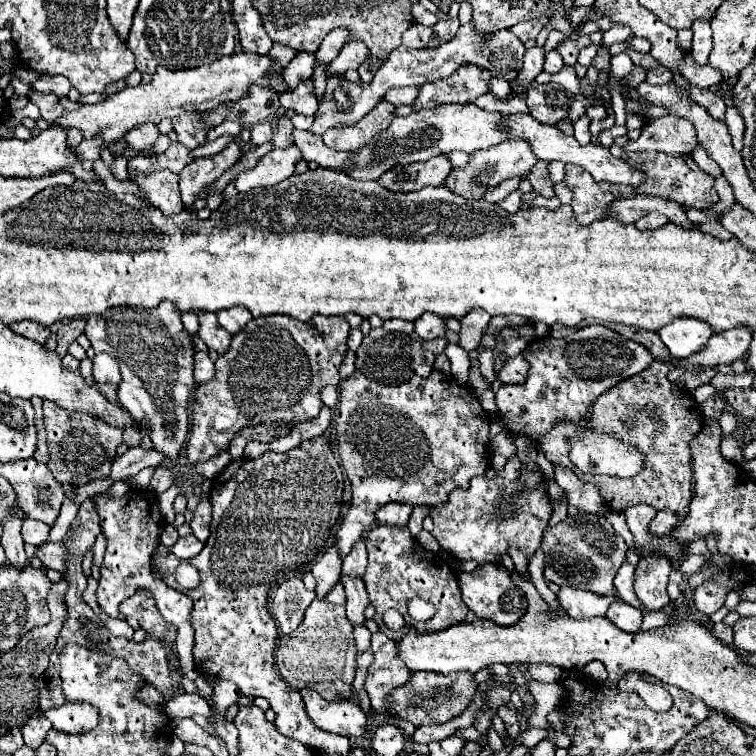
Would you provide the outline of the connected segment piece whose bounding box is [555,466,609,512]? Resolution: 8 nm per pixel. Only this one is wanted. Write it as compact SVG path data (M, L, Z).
M555 466L555 480L567 494L569 504L579 508L581 512L607 512L609 510L605 508L597 486L581 482L571 470Z

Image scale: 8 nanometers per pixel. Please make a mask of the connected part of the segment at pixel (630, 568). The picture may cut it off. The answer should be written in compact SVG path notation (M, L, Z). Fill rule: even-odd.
M625 562L619 568L617 576L615 576L615 590L617 590L617 596L623 602L627 602L629 606L635 606L639 610L643 610L643 604L639 604L639 600L635 596L635 590L633 590L633 574L635 574L635 566L629 564L629 562Z

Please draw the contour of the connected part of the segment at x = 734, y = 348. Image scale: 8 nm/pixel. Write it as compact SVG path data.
M731 328L727 332L713 334L701 352L679 362L683 362L685 366L731 364L737 358L745 358L745 354L749 352L751 338L753 338L751 328Z

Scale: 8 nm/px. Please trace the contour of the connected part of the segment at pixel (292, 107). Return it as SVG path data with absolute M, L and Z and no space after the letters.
M305 80L303 86L297 86L297 90L279 94L281 108L287 112L315 112L317 98L313 94L311 80Z

